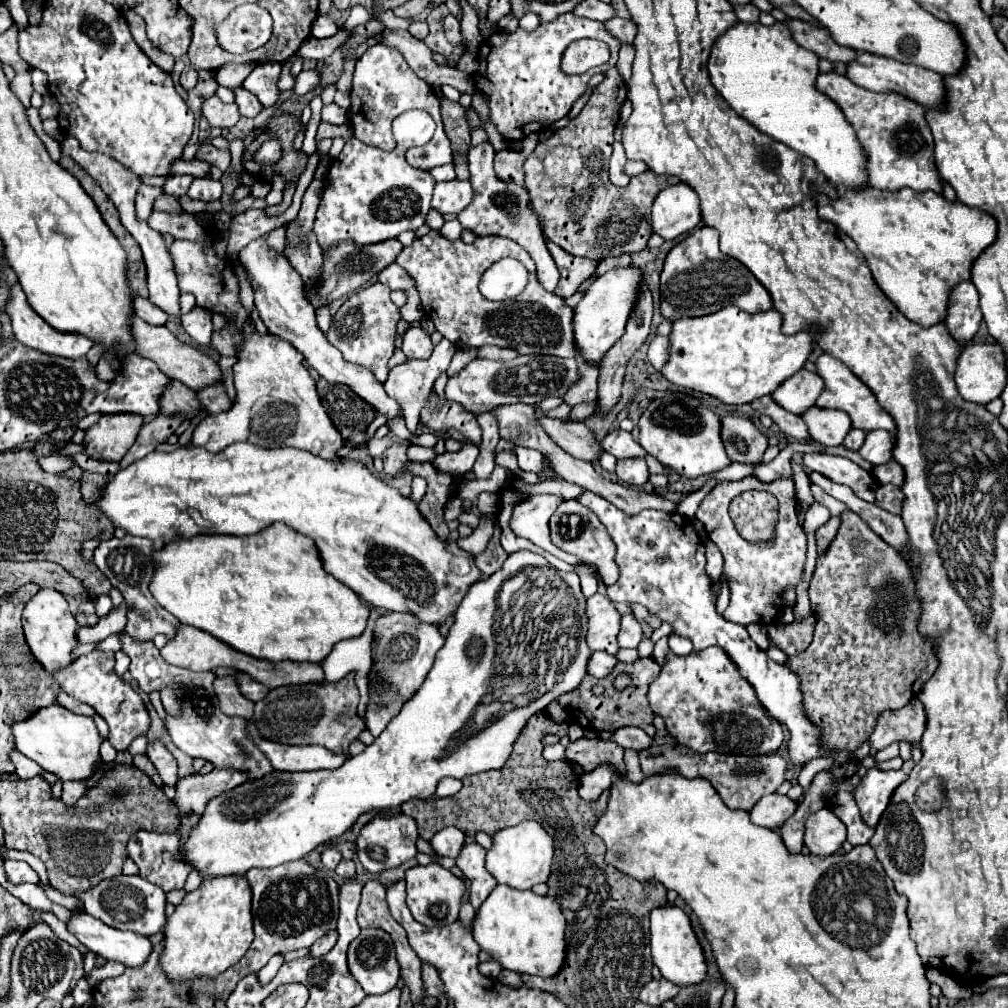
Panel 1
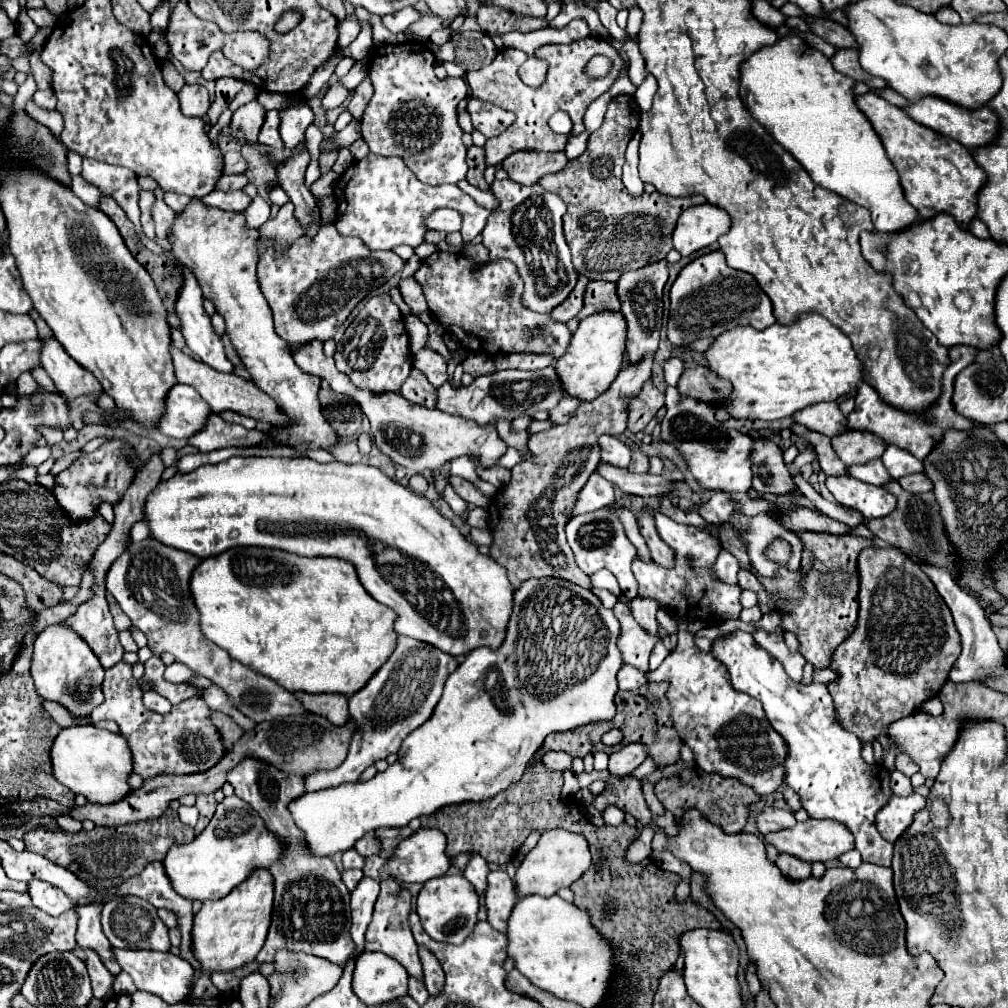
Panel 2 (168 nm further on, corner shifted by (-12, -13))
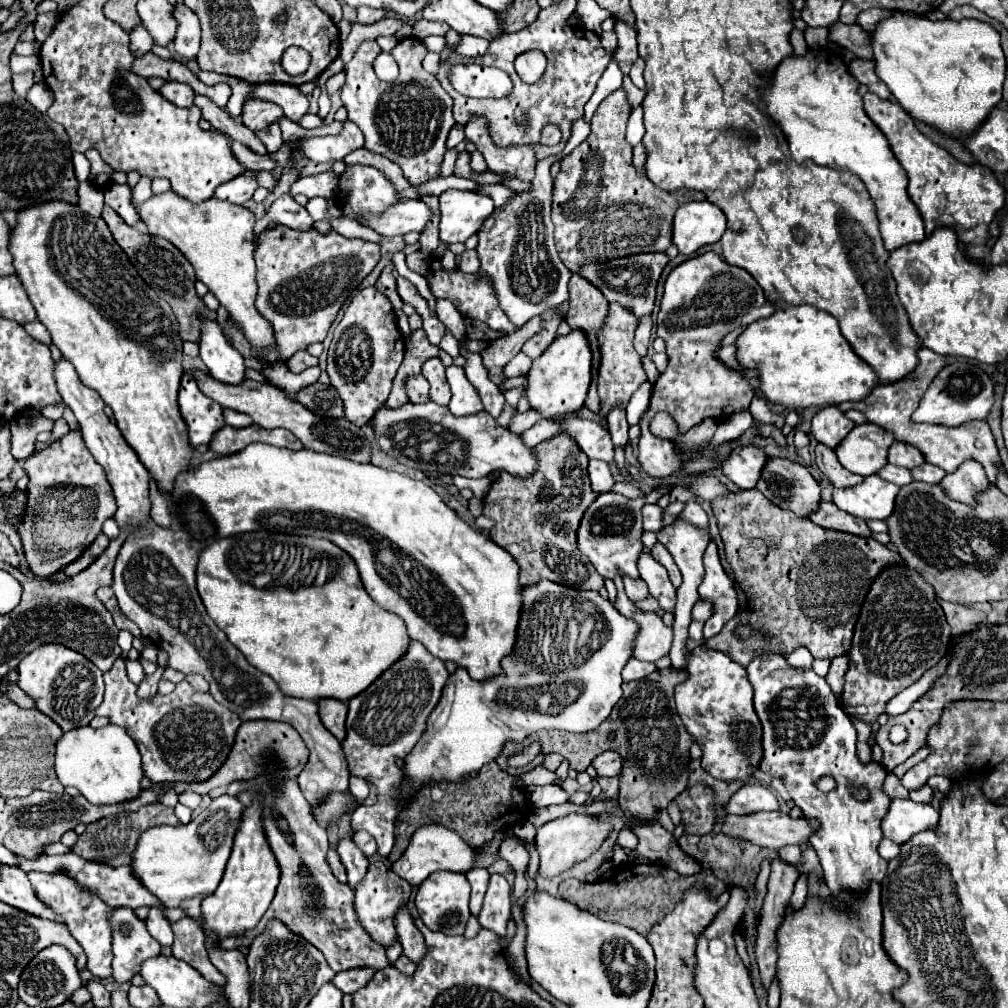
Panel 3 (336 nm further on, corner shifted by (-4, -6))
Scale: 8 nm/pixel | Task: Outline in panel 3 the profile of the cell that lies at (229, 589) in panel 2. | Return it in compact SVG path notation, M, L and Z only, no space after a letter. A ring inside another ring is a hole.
M247 532L247 534L239 534L237 538L217 538L199 556L197 590L207 608L207 614L227 634L229 642L243 652L243 656L247 658L249 664L253 664L257 670L271 676L287 696L307 698L307 700L337 698L337 700L347 702L347 700L351 700L351 696L357 696L359 692L363 692L363 688L367 688L367 684L371 684L371 680L375 680L375 676L379 676L379 672L383 672L383 668L389 668L403 654L403 648L407 648L407 644L409 644L409 636L405 632L403 620L399 616L395 616L393 612L383 610L379 604L375 604L369 598L369 594L365 592L365 588L359 580L355 562L347 556L347 552L343 552L339 546L331 544L329 540L301 538L301 536L297 538L297 536L269 534L269 532Z

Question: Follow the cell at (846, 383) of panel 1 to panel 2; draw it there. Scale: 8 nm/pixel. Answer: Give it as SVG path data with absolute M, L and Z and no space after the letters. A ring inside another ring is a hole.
M959 345L959 347L951 347L949 349L949 367L945 369L943 373L943 391L939 395L939 399L927 409L927 411L921 411L921 413L909 413L909 411L901 411L889 403L885 403L879 393L863 383L859 389L857 389L857 395L855 395L855 411L847 417L847 425L851 429L859 429L859 431L869 431L869 433L875 433L879 437L883 437L887 443L891 445L897 445L901 449L907 449L909 453L913 453L917 459L925 459L933 447L939 445L939 441L943 439L945 431L947 429L957 429L957 431L967 431L973 427L973 423L969 419L963 419L951 405L951 395L953 395L953 381L957 377L957 373L961 369L965 369L967 365L973 363L977 355L977 349L973 347L965 347L965 345Z

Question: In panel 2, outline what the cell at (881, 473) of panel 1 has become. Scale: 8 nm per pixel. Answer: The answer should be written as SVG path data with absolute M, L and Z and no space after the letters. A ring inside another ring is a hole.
M915 473L915 475L901 477L899 479L899 485L905 491L909 491L909 493L925 493L925 491L931 491L933 489L933 483L931 483L931 479L925 473Z

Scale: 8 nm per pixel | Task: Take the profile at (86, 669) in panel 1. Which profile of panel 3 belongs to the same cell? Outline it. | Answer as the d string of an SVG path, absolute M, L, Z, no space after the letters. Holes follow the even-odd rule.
M121 656L113 662L111 670L103 674L103 680L105 696L97 708L97 716L107 716L113 724L127 730L143 756L143 772L151 782L207 780L207 776L211 776L227 758L241 718L221 704L215 706L209 692L195 692L183 680L171 694L157 694L153 700L141 700L135 696L135 684L127 678L125 658Z

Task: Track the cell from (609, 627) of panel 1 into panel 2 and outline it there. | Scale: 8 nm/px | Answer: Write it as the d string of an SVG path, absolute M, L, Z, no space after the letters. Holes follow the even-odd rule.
M617 601L613 611L621 623L621 637L617 643L623 653L623 661L637 667L639 671L649 671L649 655L655 643L661 641L661 635L653 637L647 631L643 631L643 627L635 623L631 609L623 601Z

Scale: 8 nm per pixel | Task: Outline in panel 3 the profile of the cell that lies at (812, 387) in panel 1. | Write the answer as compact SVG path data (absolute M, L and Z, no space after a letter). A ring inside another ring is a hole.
M825 406L819 412L815 412L813 420L811 420L811 432L813 436L827 444L829 448L835 448L845 436L847 432L853 428L855 424L845 418L845 414L837 408L837 406Z

